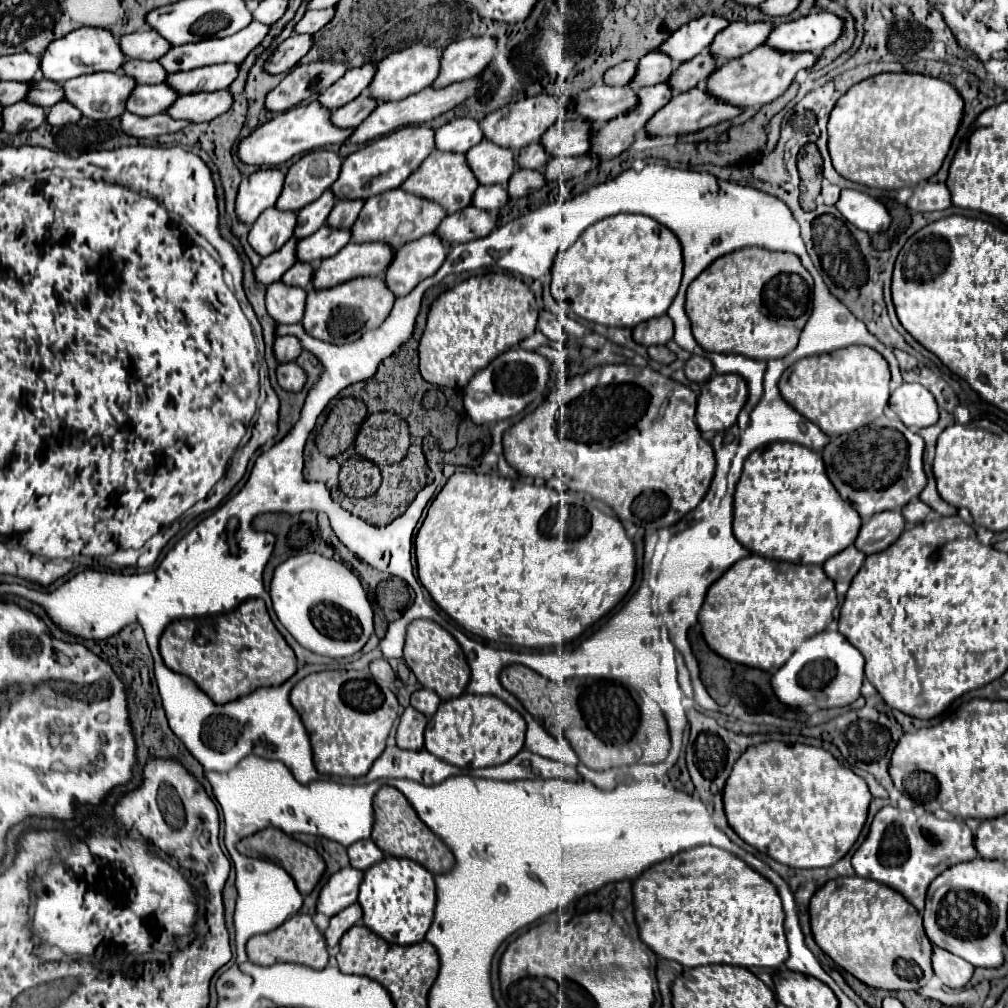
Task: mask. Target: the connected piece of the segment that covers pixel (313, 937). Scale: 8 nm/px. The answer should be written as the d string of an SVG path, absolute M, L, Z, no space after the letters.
M295 914L295 916L287 918L273 932L251 936L247 942L247 956L249 956L249 962L261 964L261 966L269 966L269 964L277 964L277 962L295 962L295 964L305 964L315 970L323 970L329 960L325 938L313 924L311 916L307 916L307 914Z

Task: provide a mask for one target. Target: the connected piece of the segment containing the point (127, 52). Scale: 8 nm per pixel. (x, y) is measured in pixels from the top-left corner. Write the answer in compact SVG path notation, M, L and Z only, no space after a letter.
M149 28L121 36L119 46L123 56L133 60L157 60L161 54L165 54L165 50L169 50L169 42L165 42L165 38Z

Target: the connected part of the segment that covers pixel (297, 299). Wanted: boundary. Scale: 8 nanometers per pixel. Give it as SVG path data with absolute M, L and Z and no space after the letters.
M273 282L267 286L267 314L275 320L275 324L297 324L305 312L305 298L305 290Z

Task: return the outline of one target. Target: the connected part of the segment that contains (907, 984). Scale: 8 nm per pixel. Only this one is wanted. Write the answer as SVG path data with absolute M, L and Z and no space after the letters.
M859 876L835 878L813 894L809 904L809 916L811 932L817 946L837 966L841 966L867 986L881 990L919 990L933 978L933 968L929 962L931 942L929 938L925 938L921 916L897 890Z

